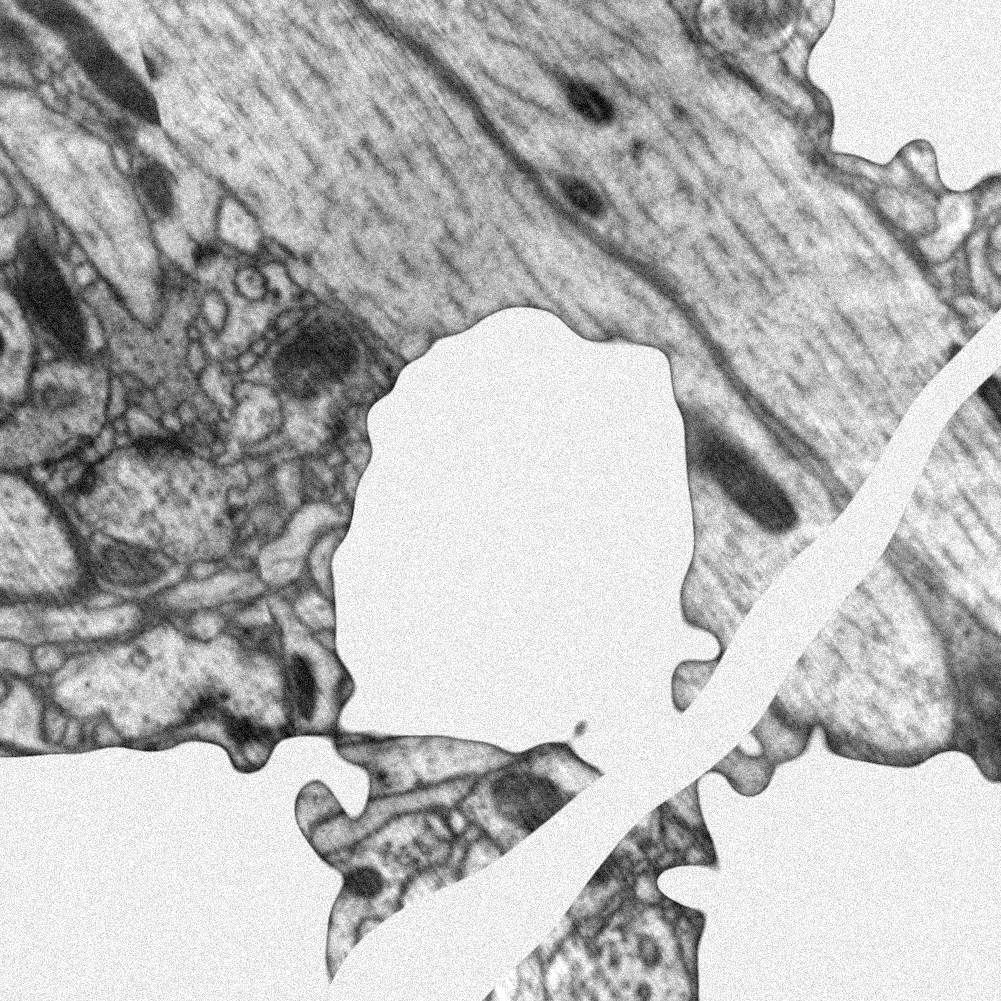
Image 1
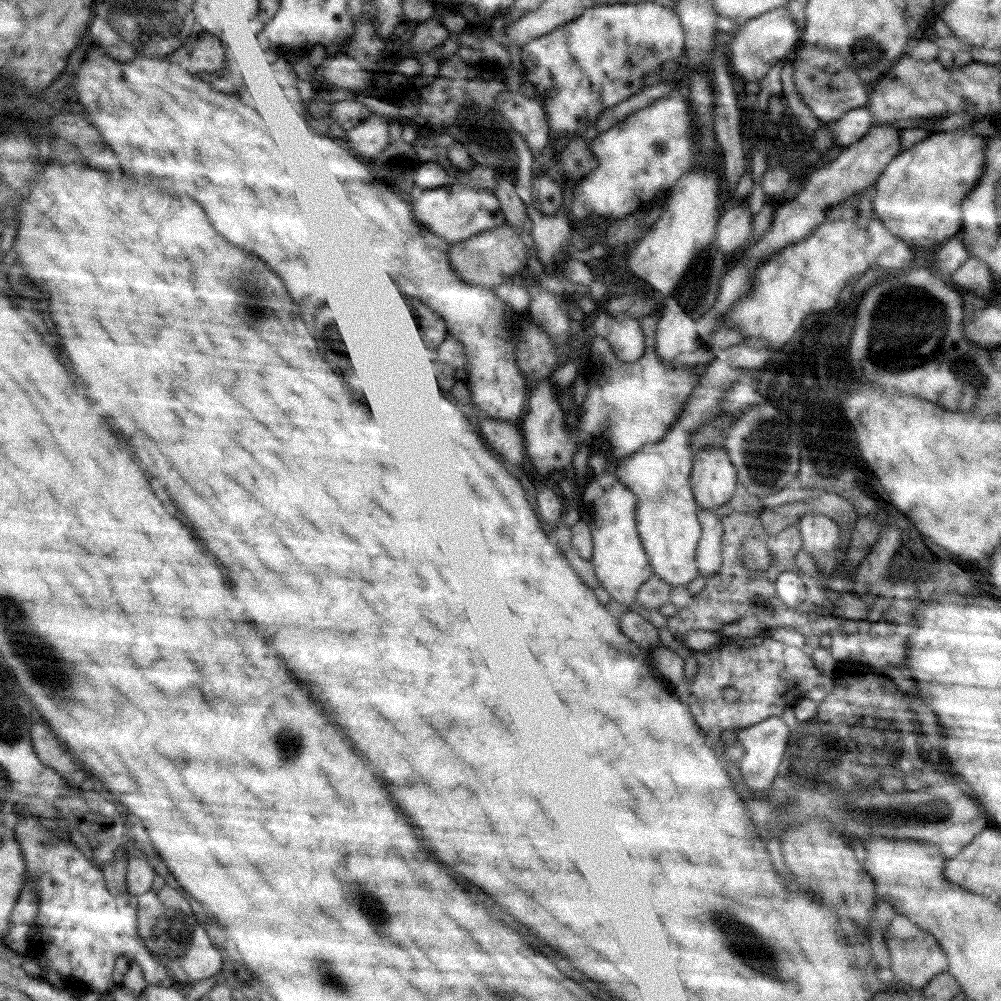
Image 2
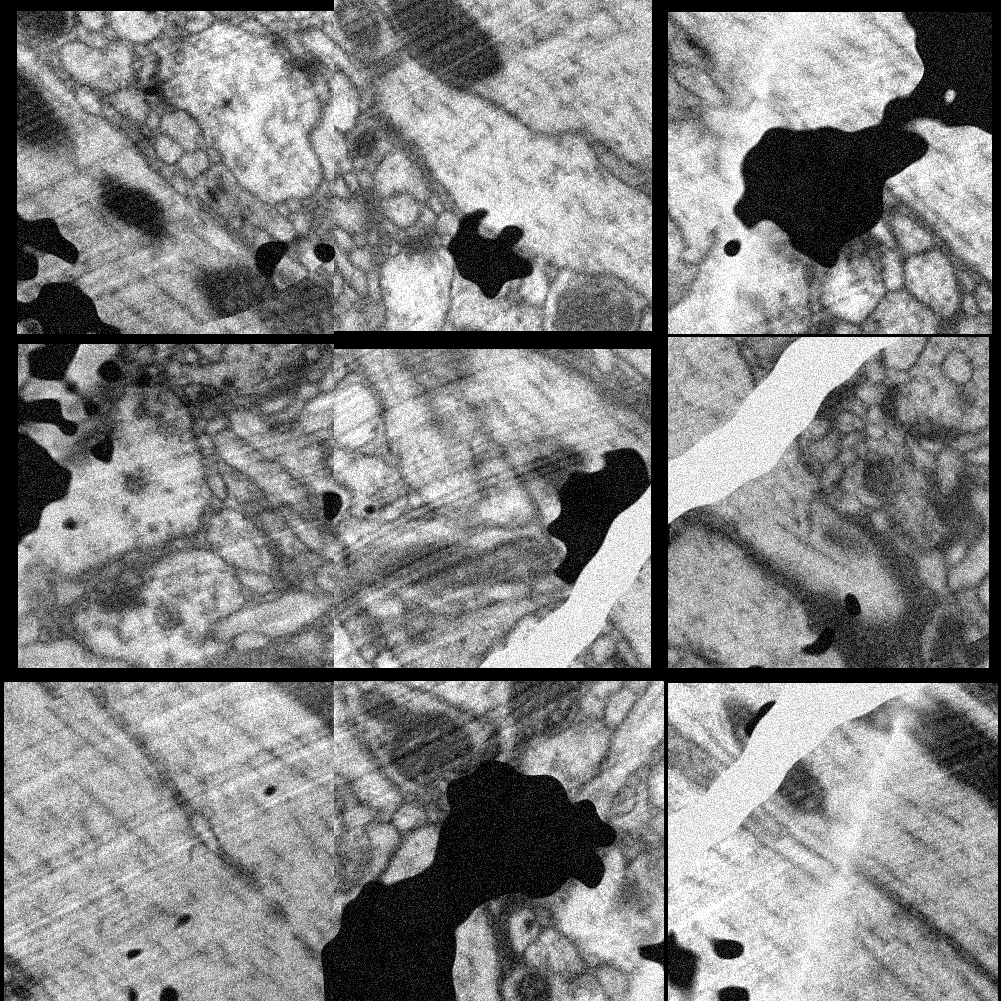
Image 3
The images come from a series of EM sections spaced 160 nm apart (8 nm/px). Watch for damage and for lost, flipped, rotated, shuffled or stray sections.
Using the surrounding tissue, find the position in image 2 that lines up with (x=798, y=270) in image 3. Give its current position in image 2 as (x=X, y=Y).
(x=612, y=417)

